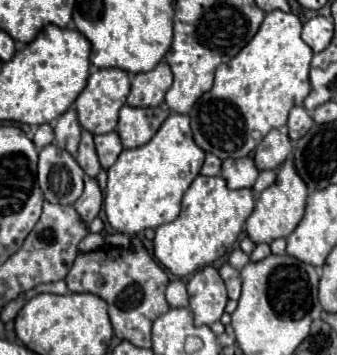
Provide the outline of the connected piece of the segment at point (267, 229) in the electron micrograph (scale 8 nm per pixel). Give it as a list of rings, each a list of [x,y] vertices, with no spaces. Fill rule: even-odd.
[[[286,160],[280,168],[278,168],[278,178],[272,186],[268,186],[260,198],[256,200],[256,208],[250,214],[250,218],[246,220],[246,234],[254,244],[270,244],[276,238],[288,238],[292,234],[292,230],[298,226],[298,222],[302,220],[304,214],[304,206],[306,206],[306,184],[300,180],[300,176],[294,170],[292,160]]]

